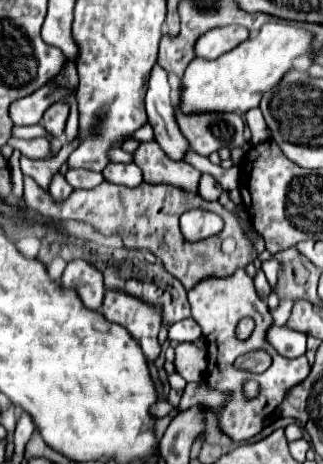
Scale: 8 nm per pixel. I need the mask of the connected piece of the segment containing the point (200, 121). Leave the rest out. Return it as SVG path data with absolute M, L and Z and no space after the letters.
M178 103L174 105L178 115L178 127L190 149L200 155L210 155L220 147L242 147L244 151L250 145L244 139L244 121L238 113L206 113L206 115L182 115Z

